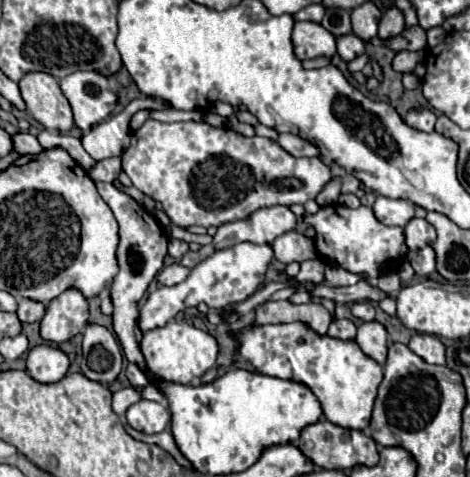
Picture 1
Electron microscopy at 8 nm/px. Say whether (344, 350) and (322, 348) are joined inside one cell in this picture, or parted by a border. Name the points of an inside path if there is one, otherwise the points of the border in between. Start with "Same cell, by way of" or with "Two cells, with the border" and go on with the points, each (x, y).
Same cell, by way of (324, 350)

